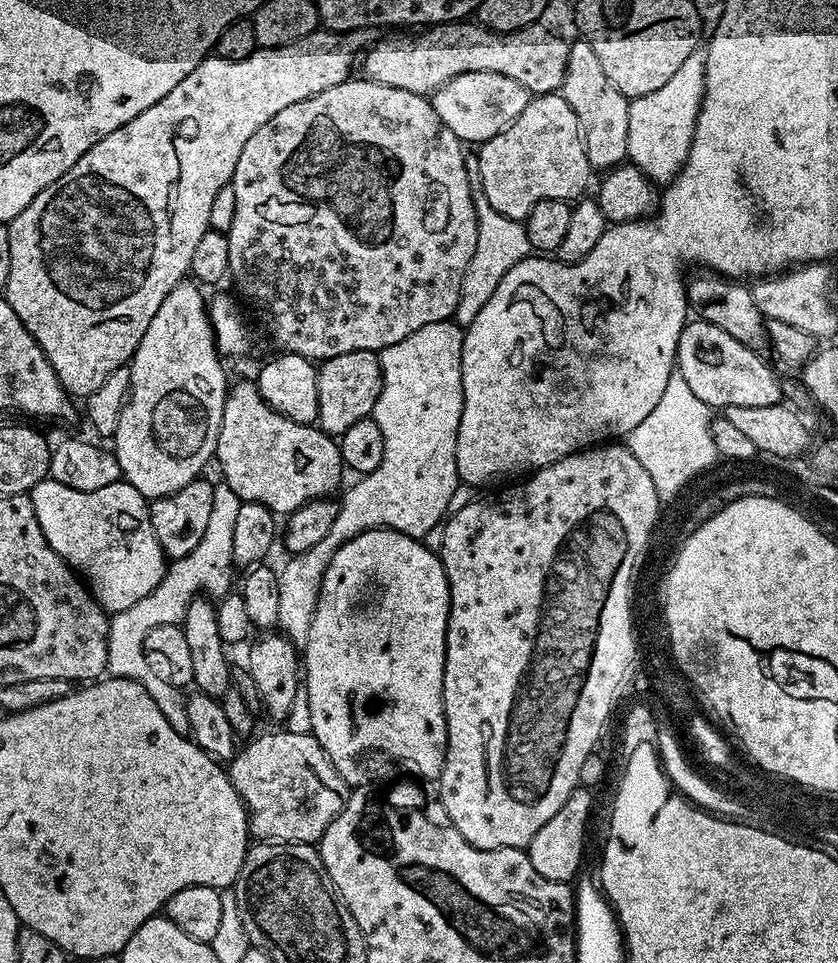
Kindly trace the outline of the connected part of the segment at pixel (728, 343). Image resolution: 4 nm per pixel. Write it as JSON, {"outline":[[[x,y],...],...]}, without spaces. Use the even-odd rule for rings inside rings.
{"outline":[[[699,318],[685,323],[676,347],[676,368],[682,378],[686,378],[690,390],[694,390],[694,394],[713,410],[781,403],[782,382],[772,373],[764,358],[761,353],[742,346],[738,338],[730,338],[726,330],[718,330],[718,326]]]}

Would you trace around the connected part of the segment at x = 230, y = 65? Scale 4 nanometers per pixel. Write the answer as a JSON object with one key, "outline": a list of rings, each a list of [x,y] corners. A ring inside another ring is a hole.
{"outline":[[[317,30],[306,34],[304,39],[297,40],[294,44],[278,46],[277,48],[257,47],[250,58],[242,58],[242,62],[230,62],[223,60],[222,57],[215,54],[209,55],[208,59],[203,60],[166,98],[154,102],[150,110],[142,110],[138,118],[130,118],[126,126],[118,126],[114,134],[106,134],[62,178],[50,182],[22,214],[18,214],[8,224],[8,233],[10,234],[10,278],[8,285],[2,289],[8,304],[18,314],[22,326],[30,330],[30,334],[38,342],[38,346],[46,354],[50,366],[56,371],[57,378],[60,379],[60,385],[63,386],[65,393],[69,397],[87,398],[93,396],[100,387],[114,374],[114,370],[125,367],[131,361],[132,355],[138,350],[138,342],[142,342],[142,334],[146,334],[146,329],[150,327],[150,321],[154,319],[154,314],[158,314],[158,306],[166,302],[166,294],[174,290],[174,286],[185,283],[189,275],[188,267],[190,258],[194,255],[196,243],[202,239],[202,234],[206,234],[210,229],[210,206],[214,202],[218,190],[222,186],[232,183],[234,166],[238,166],[238,158],[242,155],[242,150],[246,147],[246,142],[255,134],[261,126],[266,126],[278,110],[286,110],[286,106],[294,106],[294,102],[302,102],[306,98],[314,98],[314,94],[322,94],[322,90],[330,90],[330,86],[338,86],[343,80],[349,79],[353,75],[352,63],[357,63],[358,57],[369,47],[369,33],[362,32],[329,32],[327,30]]]}

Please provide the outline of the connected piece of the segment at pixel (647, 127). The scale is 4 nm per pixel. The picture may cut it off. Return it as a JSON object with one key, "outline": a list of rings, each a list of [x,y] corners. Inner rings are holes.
{"outline":[[[698,50],[678,66],[678,71],[651,94],[633,96],[628,101],[630,127],[626,133],[628,160],[635,168],[642,170],[653,184],[666,186],[686,162],[690,146],[694,142],[694,126],[704,97],[704,74],[706,54]]]}

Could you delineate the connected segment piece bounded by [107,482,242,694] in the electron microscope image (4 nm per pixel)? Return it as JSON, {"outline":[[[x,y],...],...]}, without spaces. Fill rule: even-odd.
{"outline":[[[223,482],[214,487],[214,506],[210,509],[210,519],[198,546],[186,554],[186,558],[171,561],[165,567],[164,577],[146,594],[146,598],[138,598],[134,606],[121,612],[111,613],[108,622],[108,667],[112,676],[121,676],[127,680],[137,680],[145,685],[149,692],[157,693],[161,689],[160,676],[148,669],[149,653],[144,650],[144,639],[154,626],[163,624],[180,624],[186,614],[186,606],[201,595],[200,588],[208,588],[207,595],[219,598],[233,591],[232,568],[234,569],[234,526],[238,526],[238,510],[241,501],[234,490]]]}

